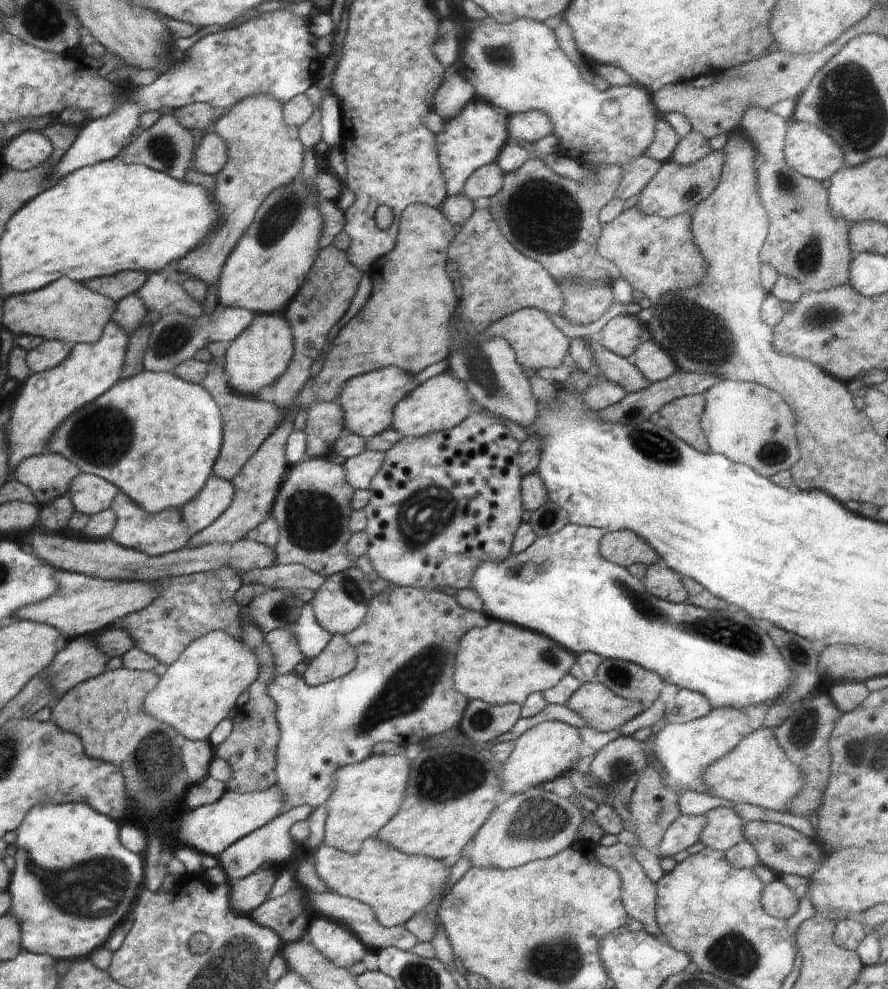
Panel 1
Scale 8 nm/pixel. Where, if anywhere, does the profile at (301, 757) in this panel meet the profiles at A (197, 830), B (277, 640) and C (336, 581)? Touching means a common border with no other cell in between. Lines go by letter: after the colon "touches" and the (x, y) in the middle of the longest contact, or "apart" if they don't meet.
A: touches (284, 794)
B: touches (283, 673)
C: touches (362, 618)

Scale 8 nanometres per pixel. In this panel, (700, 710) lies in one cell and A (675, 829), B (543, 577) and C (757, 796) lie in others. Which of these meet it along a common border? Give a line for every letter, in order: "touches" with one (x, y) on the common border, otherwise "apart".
A: apart
B: touches (701, 695)
C: apart

